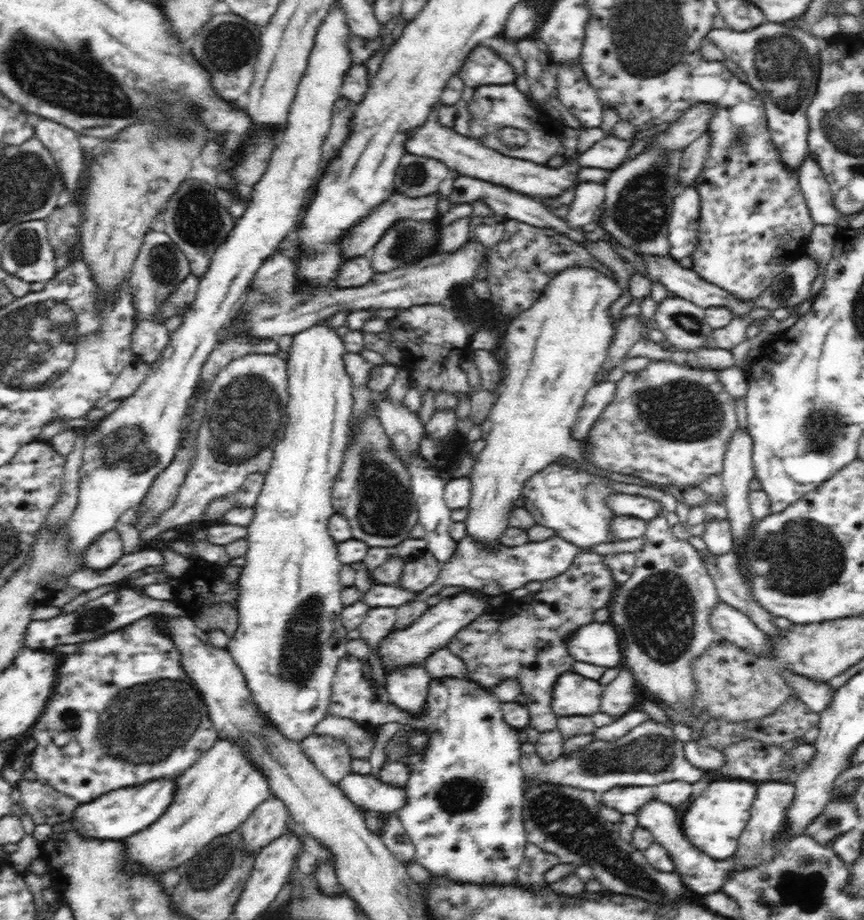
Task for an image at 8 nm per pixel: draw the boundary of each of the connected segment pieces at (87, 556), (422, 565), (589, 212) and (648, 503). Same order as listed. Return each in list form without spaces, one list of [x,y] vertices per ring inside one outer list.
[[[115,529],[98,536],[83,554],[85,566],[94,570],[110,568],[124,555],[124,543]]]
[[[429,550],[420,557],[409,558],[404,565],[397,585],[411,590],[411,592],[422,592],[430,584],[436,582],[440,570],[439,566],[440,562],[432,556]]]
[[[588,181],[576,186],[576,197],[569,205],[565,220],[572,229],[591,228],[595,222],[594,213],[605,200],[605,186]]]
[[[612,493],[605,498],[605,504],[616,516],[633,516],[646,521],[653,519],[662,511],[662,505],[648,497],[625,493]]]

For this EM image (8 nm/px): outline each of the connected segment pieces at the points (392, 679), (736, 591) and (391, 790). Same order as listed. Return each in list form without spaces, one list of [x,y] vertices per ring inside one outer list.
[[[423,664],[398,665],[394,670],[385,672],[385,675],[389,703],[413,716],[424,712],[432,679]]]
[[[734,550],[718,556],[712,555],[711,557],[704,557],[703,554],[700,555],[707,568],[707,573],[713,578],[720,602],[729,604],[736,610],[743,612],[746,616],[749,616],[750,620],[768,636],[772,635],[772,637],[777,637],[782,632],[782,629],[774,626],[774,616],[754,600],[745,575],[742,574],[740,568],[738,568],[738,562],[740,560],[736,558]]]
[[[351,772],[338,787],[356,807],[376,814],[392,814],[406,806],[405,787],[392,787],[370,774]]]

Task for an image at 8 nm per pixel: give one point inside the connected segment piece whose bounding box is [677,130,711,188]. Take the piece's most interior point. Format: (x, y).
(694, 155)

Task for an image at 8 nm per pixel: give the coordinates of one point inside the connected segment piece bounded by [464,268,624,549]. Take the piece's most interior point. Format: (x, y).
(553, 351)

